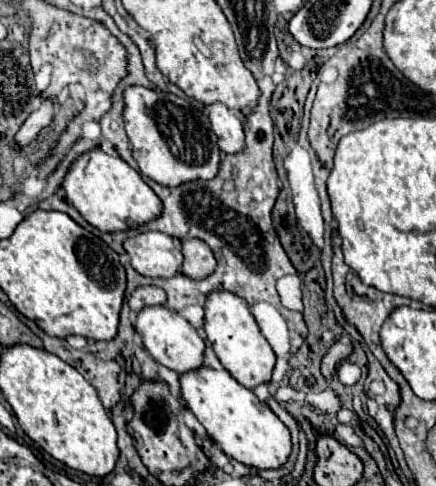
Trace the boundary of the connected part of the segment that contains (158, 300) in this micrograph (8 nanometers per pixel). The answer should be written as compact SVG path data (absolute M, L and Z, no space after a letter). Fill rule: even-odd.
M141 286L137 288L131 298L129 298L129 308L139 314L143 308L147 306L165 306L167 298L165 298L165 292L157 286Z

